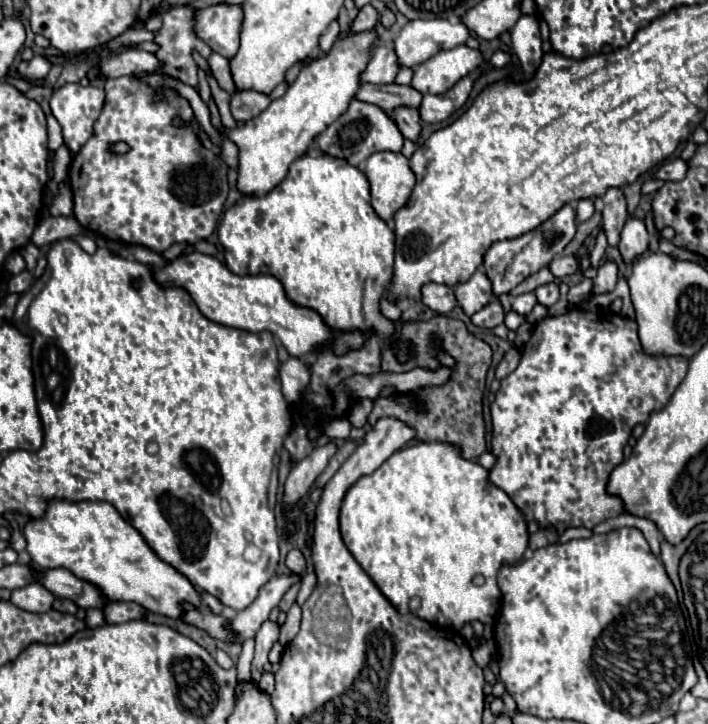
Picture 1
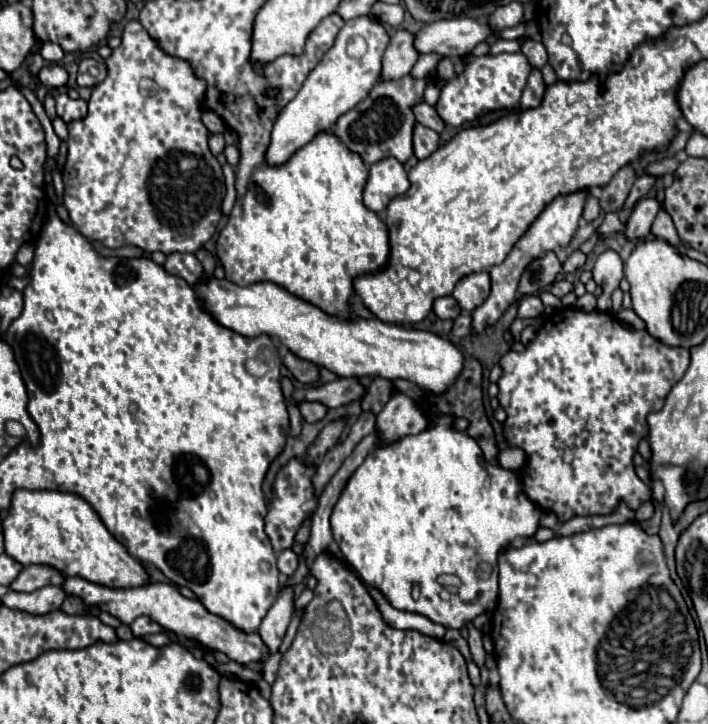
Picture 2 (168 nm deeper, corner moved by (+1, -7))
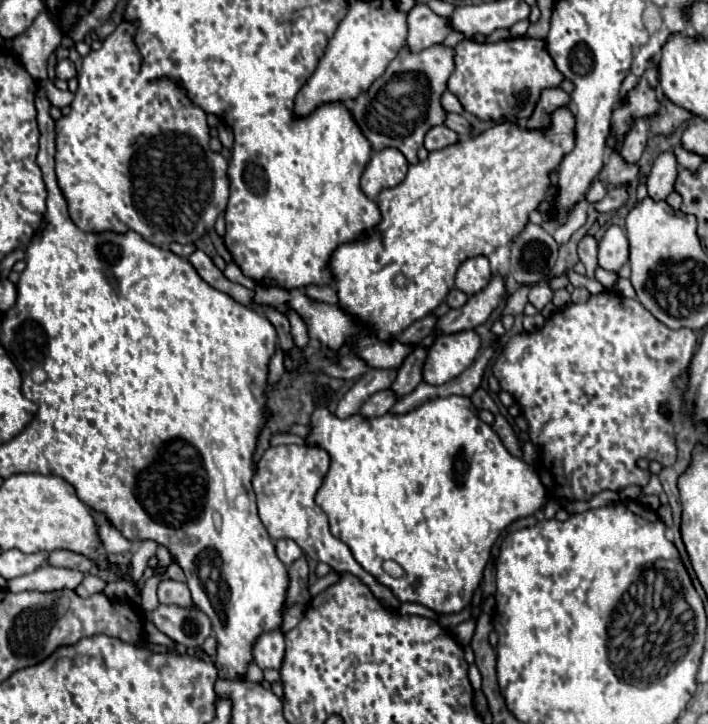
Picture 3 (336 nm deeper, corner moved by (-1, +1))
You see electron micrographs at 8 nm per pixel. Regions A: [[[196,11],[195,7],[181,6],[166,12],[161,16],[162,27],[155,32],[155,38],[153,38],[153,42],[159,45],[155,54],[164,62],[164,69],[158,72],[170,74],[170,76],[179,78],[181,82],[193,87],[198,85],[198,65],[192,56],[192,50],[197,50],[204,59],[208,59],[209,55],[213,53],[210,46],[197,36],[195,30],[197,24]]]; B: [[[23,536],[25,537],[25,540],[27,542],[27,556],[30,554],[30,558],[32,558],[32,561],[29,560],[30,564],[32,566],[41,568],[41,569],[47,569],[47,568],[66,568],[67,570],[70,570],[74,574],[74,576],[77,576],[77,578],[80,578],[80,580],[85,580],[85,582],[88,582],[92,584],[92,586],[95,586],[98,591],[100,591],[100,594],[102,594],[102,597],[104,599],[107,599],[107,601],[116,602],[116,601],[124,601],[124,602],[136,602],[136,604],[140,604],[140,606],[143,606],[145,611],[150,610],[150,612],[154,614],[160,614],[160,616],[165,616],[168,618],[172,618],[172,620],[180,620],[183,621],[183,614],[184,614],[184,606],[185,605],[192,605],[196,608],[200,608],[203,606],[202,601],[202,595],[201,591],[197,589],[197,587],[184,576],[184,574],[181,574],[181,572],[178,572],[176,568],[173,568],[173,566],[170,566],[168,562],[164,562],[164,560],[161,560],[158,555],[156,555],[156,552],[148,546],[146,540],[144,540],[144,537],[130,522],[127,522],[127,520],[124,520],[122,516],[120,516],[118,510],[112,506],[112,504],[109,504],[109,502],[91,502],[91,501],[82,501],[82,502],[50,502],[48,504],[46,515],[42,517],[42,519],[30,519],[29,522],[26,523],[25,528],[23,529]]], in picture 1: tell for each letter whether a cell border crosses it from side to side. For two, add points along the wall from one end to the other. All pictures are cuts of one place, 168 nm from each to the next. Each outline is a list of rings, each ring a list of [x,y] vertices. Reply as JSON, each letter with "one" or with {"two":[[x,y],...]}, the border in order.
{"A":"one","B":"one"}

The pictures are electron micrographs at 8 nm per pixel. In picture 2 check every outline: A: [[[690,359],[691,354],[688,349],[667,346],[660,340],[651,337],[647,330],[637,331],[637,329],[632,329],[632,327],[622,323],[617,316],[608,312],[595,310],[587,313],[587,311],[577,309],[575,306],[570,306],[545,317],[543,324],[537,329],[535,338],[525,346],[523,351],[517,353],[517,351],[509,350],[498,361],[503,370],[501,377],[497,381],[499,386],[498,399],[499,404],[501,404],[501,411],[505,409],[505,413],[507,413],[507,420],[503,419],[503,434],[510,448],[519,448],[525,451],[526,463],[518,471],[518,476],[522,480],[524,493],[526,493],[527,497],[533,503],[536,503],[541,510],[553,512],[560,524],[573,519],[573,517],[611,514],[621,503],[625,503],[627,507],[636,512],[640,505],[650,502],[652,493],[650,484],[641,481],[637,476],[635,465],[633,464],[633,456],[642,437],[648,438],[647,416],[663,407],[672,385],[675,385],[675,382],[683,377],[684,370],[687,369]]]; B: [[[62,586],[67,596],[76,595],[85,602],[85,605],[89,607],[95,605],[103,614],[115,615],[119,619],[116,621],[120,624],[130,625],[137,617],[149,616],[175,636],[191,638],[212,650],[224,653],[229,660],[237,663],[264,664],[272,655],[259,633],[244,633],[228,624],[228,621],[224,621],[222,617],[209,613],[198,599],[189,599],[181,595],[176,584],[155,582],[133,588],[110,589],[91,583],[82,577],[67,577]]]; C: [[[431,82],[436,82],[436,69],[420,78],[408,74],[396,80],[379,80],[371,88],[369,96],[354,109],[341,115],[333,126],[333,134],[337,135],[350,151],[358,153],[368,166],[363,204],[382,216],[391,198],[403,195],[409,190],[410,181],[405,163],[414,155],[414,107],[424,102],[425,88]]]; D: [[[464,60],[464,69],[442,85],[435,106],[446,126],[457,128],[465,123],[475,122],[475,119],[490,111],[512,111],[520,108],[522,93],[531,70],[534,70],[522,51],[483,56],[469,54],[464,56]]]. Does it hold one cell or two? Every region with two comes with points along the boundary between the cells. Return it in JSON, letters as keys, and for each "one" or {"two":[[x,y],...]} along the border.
{"A":"one","B":"one","C":{"two":[[404,165],[393,156],[385,156],[368,166]]},"D":"one"}

